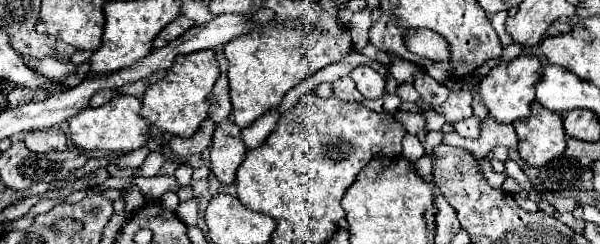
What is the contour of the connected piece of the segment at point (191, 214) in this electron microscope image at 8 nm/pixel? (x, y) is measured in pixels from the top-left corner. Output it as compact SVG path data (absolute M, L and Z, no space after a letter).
M192 196L190 200L178 204L176 214L178 214L188 226L198 226L198 204L200 204L200 198Z

